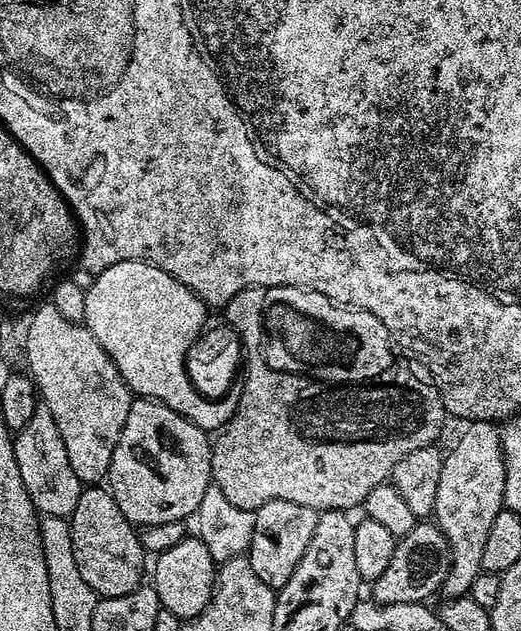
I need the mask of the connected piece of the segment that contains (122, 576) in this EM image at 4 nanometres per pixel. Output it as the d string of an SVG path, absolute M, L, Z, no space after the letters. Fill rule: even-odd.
M86 487L71 512L68 524L77 570L81 578L93 587L96 597L121 597L140 587L147 553L141 546L136 527L125 518L106 487Z

